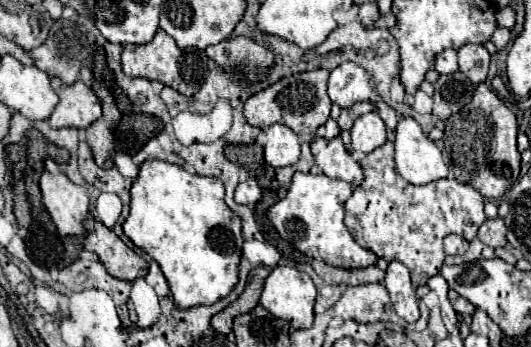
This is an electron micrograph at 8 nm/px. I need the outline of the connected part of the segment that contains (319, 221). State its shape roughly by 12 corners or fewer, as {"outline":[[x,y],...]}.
{"outline":[[294,173],[268,209],[308,257],[356,269],[376,263],[344,225],[352,185]]}

